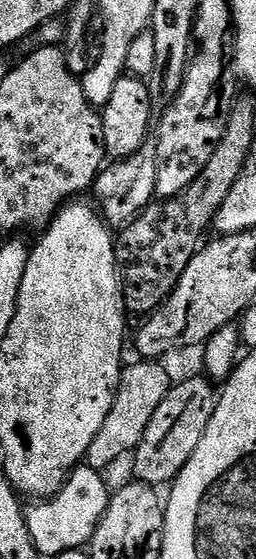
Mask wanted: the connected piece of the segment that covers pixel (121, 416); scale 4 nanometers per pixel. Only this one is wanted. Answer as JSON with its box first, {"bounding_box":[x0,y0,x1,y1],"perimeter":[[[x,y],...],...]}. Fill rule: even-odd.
{"bounding_box":[86,360,174,472],"perimeter":[[[136,360],[133,366],[128,364],[123,367],[114,404],[110,408],[110,412],[106,416],[106,422],[102,424],[98,436],[94,436],[94,442],[88,448],[86,455],[87,466],[104,472],[107,471],[107,466],[114,465],[123,454],[128,456],[135,451],[137,444],[142,440],[142,432],[146,432],[146,424],[150,424],[158,404],[162,404],[162,400],[166,400],[166,392],[174,385],[173,379],[168,379],[167,372],[160,365],[161,363],[156,360]]]}

